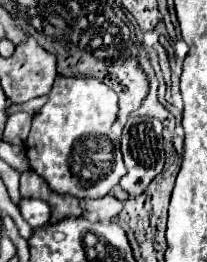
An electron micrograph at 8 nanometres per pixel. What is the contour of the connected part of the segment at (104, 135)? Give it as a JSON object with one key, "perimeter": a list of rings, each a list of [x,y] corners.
{"perimeter":[[[56,75],[54,85],[46,97],[48,97],[46,105],[32,117],[32,129],[26,147],[26,155],[30,159],[32,169],[40,177],[44,177],[50,189],[56,193],[68,193],[78,199],[104,197],[114,185],[118,185],[118,181],[126,173],[120,155],[120,145],[110,139],[110,127],[118,117],[118,95],[108,85],[92,77]]]}

